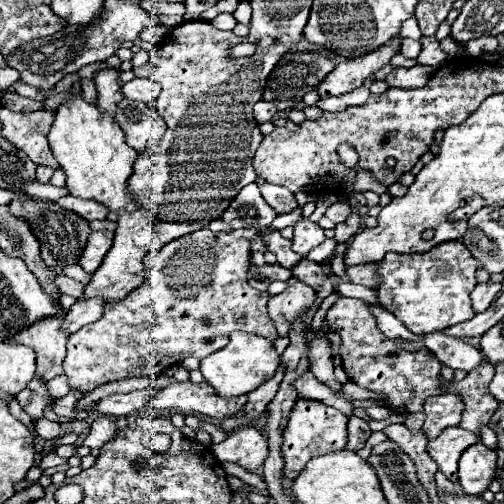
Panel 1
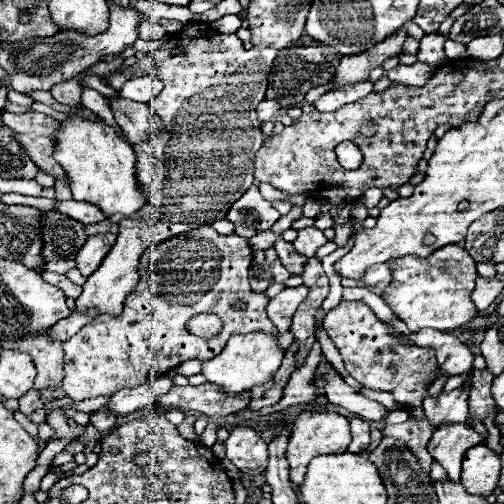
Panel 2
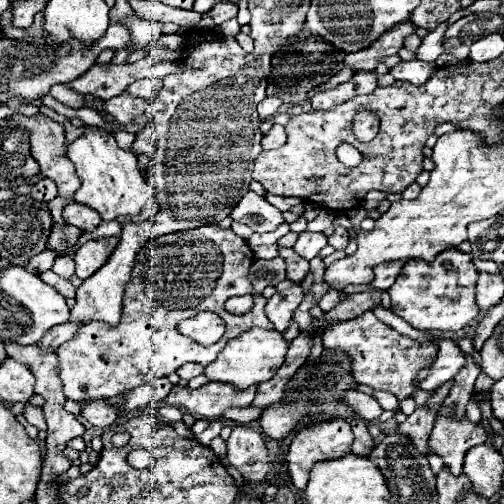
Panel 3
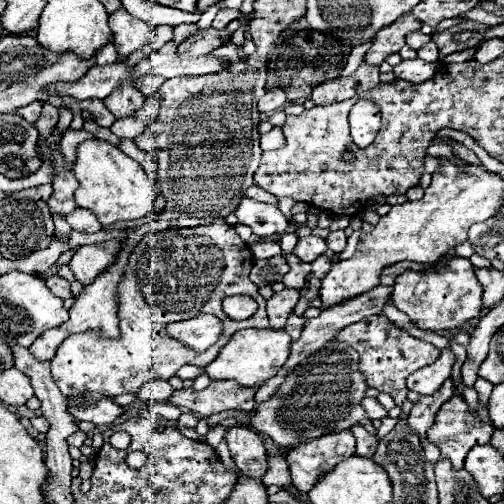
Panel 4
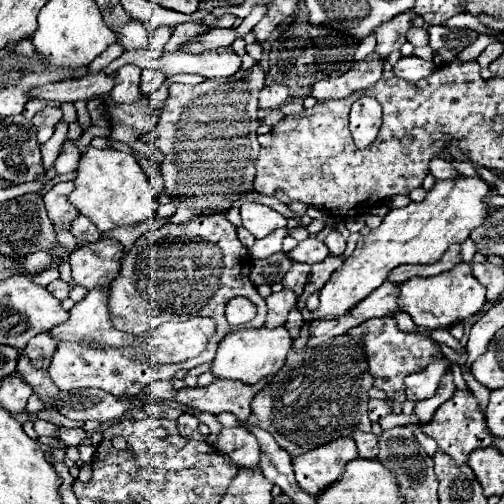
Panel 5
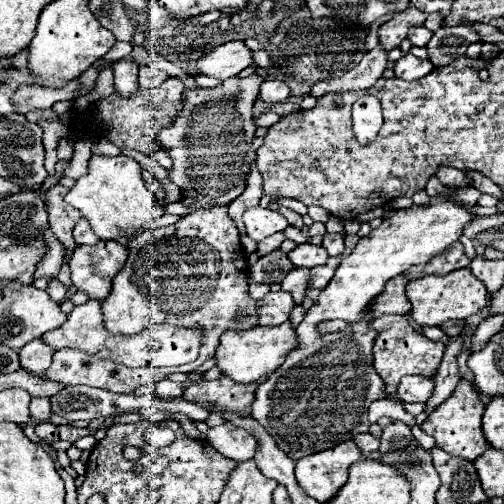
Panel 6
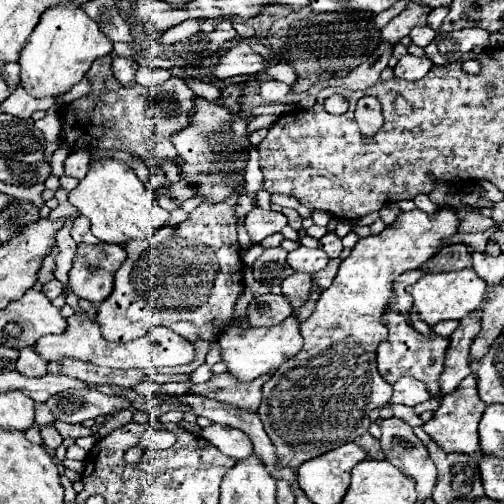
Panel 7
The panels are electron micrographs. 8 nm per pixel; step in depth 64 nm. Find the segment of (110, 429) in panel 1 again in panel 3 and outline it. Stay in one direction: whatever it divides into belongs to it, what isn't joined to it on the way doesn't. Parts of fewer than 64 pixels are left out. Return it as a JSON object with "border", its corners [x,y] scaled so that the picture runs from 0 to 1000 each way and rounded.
{"border":[[[179,794],[175,802],[167,798],[167,813],[163,813],[163,825],[183,841],[183,845],[194,845],[194,849],[218,849],[234,825],[234,813],[202,794]]]}

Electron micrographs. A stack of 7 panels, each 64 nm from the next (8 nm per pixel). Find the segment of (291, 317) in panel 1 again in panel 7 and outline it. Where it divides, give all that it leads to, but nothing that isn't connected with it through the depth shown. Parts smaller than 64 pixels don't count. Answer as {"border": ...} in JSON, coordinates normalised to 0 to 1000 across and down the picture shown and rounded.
{"border":[[[524,583],[492,603],[496,647],[544,647],[579,627],[583,611],[563,595],[563,583]]]}

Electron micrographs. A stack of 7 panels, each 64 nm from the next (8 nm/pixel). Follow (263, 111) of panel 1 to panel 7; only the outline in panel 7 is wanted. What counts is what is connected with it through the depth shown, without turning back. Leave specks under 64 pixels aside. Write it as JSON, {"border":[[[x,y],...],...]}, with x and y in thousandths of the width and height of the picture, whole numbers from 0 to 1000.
{"border":[[[520,159],[516,163],[516,187],[524,202],[556,202],[575,183],[575,171],[552,159]]]}

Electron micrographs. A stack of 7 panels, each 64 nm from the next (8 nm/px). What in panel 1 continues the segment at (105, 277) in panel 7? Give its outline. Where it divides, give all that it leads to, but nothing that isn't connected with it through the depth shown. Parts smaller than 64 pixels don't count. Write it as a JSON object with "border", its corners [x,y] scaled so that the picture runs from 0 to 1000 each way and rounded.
{"border":[[[194,456],[175,468],[175,484],[159,508],[159,528],[175,544],[187,544],[194,536],[206,508],[222,492],[222,476],[226,476],[226,460],[218,460],[218,456]]]}

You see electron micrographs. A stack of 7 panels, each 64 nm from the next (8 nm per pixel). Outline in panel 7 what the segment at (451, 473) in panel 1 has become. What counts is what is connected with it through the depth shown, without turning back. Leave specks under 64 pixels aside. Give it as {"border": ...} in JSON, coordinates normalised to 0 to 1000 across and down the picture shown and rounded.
{"border":[[[925,746],[897,782],[877,790],[873,810],[861,817],[861,825],[837,845],[845,861],[857,865],[857,873],[881,893],[881,897],[917,897],[940,909],[952,909],[952,869],[948,869],[948,837],[964,813],[964,802],[952,794],[944,774],[944,746]]]}

